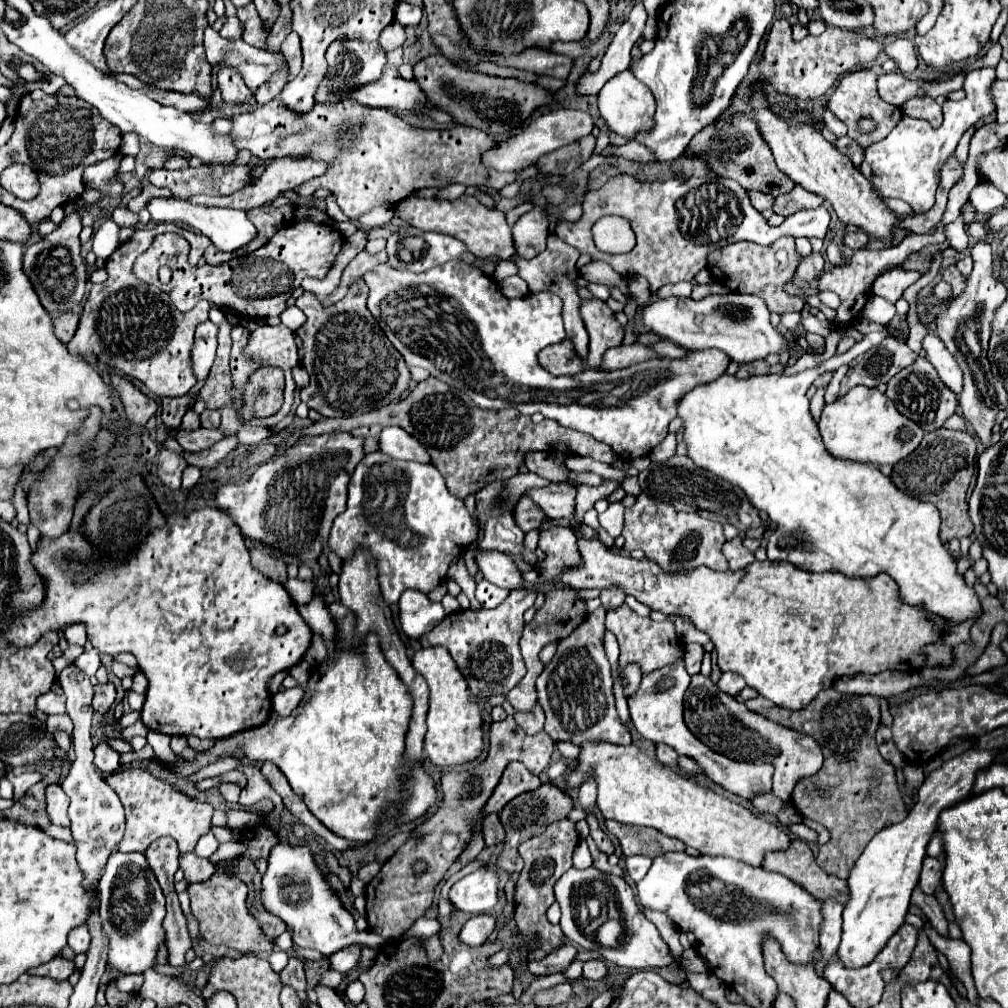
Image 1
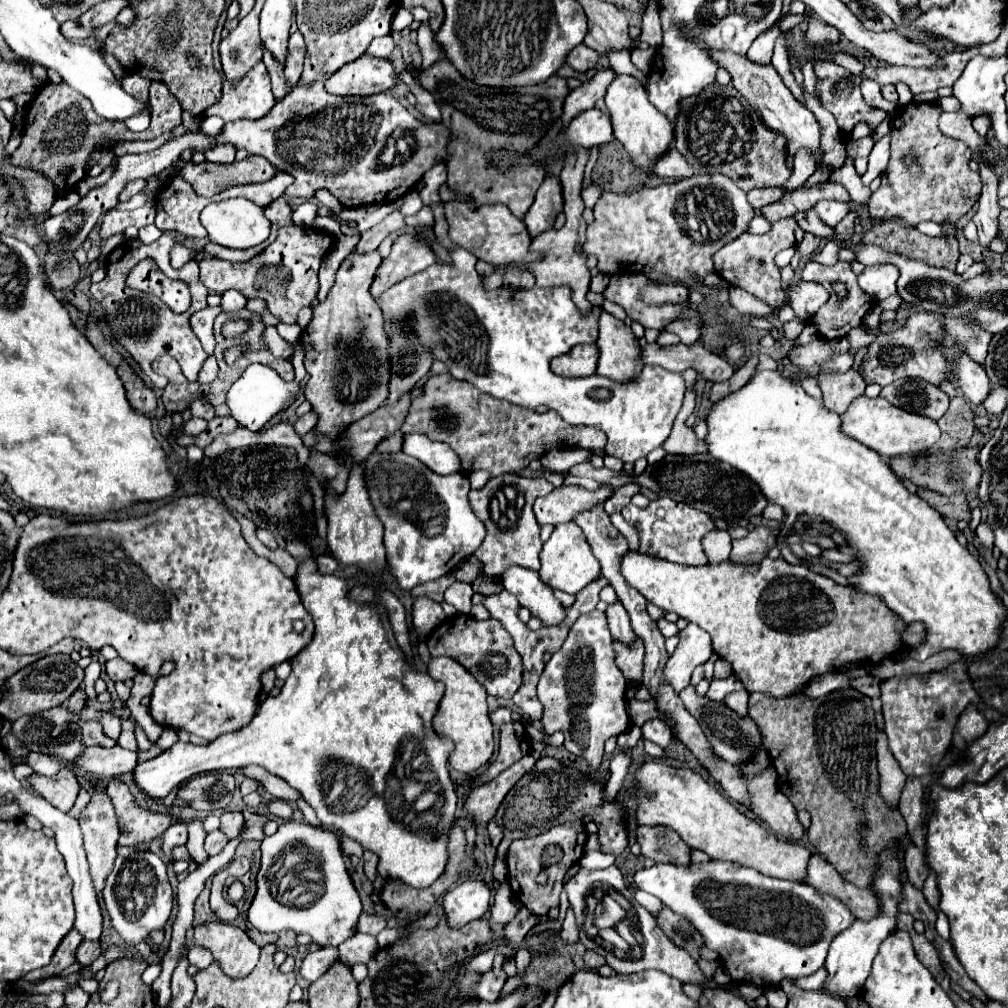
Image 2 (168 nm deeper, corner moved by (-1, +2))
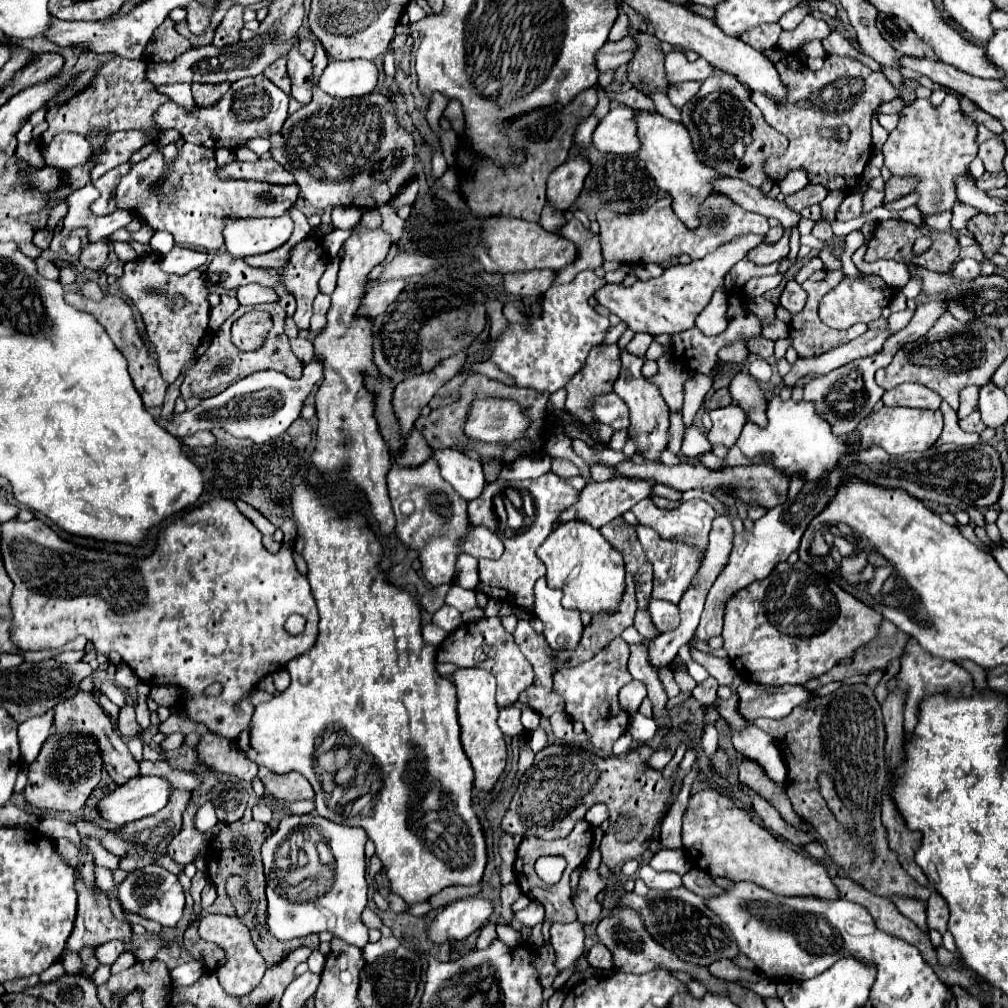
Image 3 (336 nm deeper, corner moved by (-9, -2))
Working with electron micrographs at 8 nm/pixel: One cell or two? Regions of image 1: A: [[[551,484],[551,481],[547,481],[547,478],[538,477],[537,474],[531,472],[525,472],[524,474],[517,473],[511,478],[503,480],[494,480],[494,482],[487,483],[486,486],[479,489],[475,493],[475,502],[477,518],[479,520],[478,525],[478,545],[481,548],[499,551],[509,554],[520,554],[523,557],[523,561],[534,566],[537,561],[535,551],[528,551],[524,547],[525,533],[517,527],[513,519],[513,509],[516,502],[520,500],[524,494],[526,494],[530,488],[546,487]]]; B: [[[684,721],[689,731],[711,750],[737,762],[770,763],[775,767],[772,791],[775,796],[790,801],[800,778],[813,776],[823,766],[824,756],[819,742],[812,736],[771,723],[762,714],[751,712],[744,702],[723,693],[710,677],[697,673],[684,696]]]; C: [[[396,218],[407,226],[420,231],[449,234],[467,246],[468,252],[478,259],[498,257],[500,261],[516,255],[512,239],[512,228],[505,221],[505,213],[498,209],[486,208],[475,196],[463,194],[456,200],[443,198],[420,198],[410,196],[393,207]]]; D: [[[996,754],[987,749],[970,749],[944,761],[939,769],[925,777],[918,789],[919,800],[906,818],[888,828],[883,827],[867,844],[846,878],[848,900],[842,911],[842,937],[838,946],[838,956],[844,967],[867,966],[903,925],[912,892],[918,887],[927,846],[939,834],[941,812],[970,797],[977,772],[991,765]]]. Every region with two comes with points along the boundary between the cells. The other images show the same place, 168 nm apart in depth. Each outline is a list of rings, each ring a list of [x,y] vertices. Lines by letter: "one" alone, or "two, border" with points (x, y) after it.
A: one
B: one
C: one
D: one

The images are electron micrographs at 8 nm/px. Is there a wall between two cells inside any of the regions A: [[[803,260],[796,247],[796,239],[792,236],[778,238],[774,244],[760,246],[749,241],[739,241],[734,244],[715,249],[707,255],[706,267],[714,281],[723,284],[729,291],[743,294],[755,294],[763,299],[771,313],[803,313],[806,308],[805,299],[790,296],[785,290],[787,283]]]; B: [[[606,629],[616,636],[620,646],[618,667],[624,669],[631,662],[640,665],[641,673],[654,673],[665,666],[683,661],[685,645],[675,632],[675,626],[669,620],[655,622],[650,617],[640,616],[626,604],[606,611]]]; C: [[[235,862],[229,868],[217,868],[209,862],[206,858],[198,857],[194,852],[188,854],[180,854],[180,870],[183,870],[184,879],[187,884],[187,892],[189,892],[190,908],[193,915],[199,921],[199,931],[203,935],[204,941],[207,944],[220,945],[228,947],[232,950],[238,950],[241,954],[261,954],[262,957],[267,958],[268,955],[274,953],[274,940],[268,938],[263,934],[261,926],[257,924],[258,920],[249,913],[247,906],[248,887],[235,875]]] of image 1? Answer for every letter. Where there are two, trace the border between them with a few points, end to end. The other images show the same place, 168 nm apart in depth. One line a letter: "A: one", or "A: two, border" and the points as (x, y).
A: one
B: one
C: two, border (216, 869), (205, 881), (189, 884)

